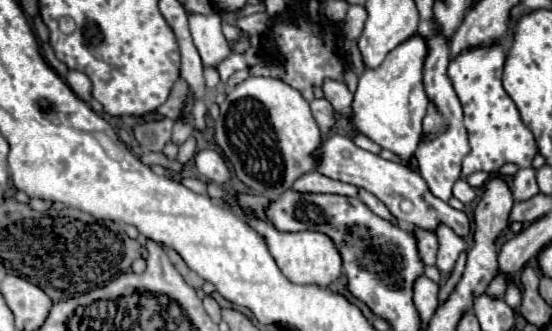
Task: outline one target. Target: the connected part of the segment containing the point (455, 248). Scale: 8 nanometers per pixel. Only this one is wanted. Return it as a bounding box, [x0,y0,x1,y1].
[434,225,466,273]

